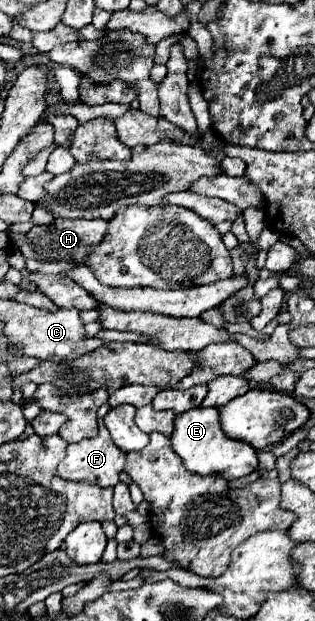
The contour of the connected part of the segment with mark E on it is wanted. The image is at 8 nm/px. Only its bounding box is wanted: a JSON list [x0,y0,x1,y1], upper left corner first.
[171,407,259,479]

